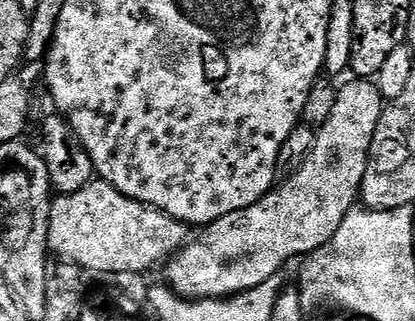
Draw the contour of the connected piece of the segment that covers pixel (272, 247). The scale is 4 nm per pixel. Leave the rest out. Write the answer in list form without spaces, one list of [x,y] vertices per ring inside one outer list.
[[[355,77],[349,80],[349,83],[341,85],[340,92],[335,92],[330,117],[325,123],[319,124],[314,149],[310,157],[306,157],[302,169],[294,173],[294,177],[283,180],[254,205],[238,209],[238,213],[226,213],[226,217],[207,224],[203,228],[204,236],[201,239],[193,238],[167,260],[167,282],[177,296],[189,301],[199,301],[240,295],[270,281],[270,277],[280,275],[291,259],[299,260],[308,256],[314,249],[326,245],[326,241],[330,241],[334,233],[338,233],[338,225],[342,225],[344,218],[352,212],[360,199],[360,186],[366,177],[370,145],[386,106],[375,82]]]

